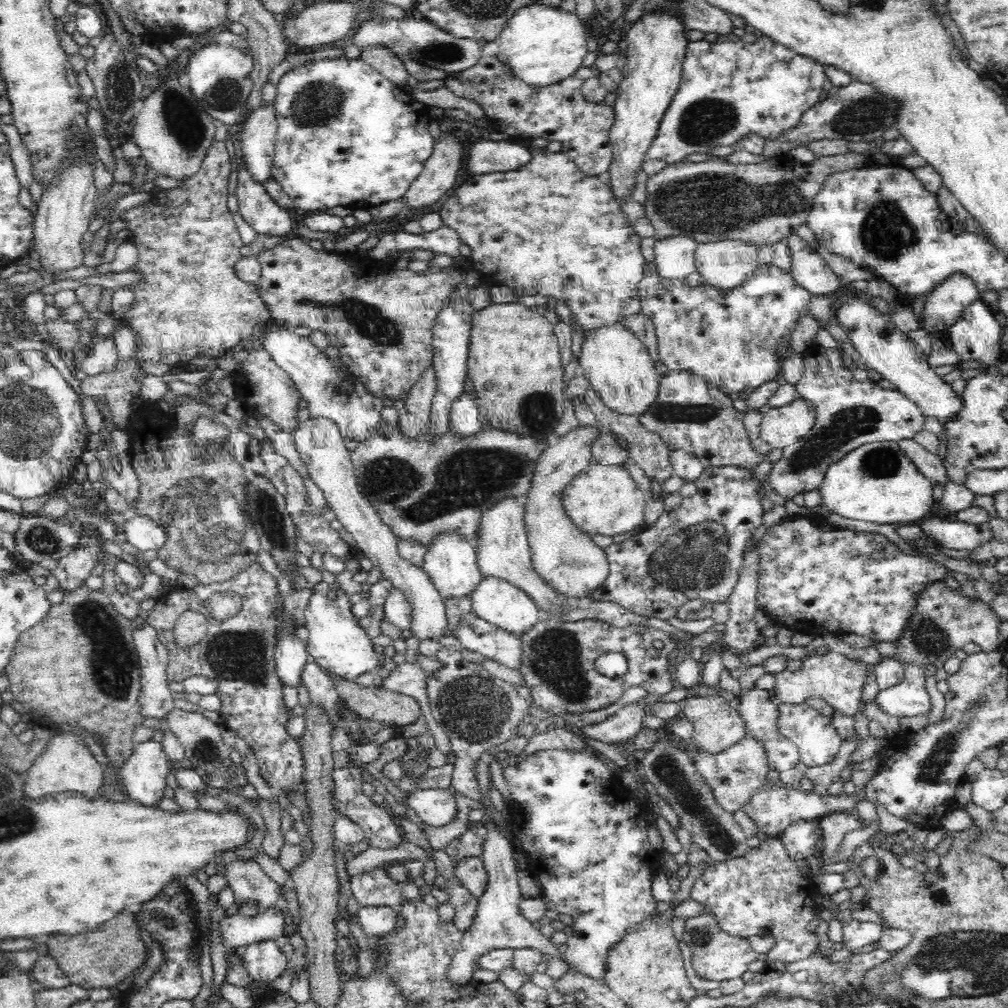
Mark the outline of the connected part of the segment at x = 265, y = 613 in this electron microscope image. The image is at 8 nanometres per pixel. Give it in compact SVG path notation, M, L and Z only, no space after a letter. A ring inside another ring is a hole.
M256 562L248 565L240 573L224 582L209 585L197 584L191 589L171 589L158 599L167 599L168 616L160 616L160 640L167 649L169 661L166 680L182 682L189 676L200 675L218 681L215 692L221 700L220 716L223 725L234 730L253 750L258 760L258 772L268 786L279 788L282 792L300 792L304 794L306 767L304 755L298 743L286 731L288 719L292 716L282 697L282 681L276 673L275 656L278 636L274 638L276 618L272 612L278 612L276 606L282 602L276 580ZM231 590L238 593L243 601L238 614L218 620L212 618L206 610L206 599L216 591ZM183 612L200 612L209 620L209 628L204 639L190 649L180 649L174 641L174 626Z

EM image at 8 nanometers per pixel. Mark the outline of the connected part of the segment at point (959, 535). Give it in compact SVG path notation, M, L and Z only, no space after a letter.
M931 514L917 524L924 535L952 550L973 551L977 546L994 538L988 521L978 525L964 524L951 517Z

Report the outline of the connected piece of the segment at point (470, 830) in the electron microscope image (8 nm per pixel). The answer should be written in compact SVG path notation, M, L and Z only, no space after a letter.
M484 821L469 822L465 832L448 843L445 848L446 854L448 854L454 865L462 857L480 857L486 834L488 834L488 829L486 829Z

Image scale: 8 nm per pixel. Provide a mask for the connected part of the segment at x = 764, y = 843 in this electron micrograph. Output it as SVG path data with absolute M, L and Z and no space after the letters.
M779 837L760 841L741 859L714 862L690 890L691 898L704 904L705 914L725 934L745 939L754 934L772 936L774 946L765 954L766 965L806 960L816 952L820 936L815 930L808 930L808 924L816 919L814 912L819 907L814 898L819 893L813 876L800 873L800 866Z

